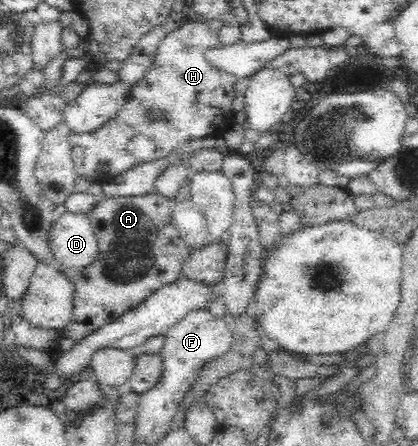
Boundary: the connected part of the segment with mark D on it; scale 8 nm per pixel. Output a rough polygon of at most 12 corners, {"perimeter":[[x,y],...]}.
{"perimeter":[[67,211],[52,231],[60,269],[71,274],[98,259],[90,214]]}

